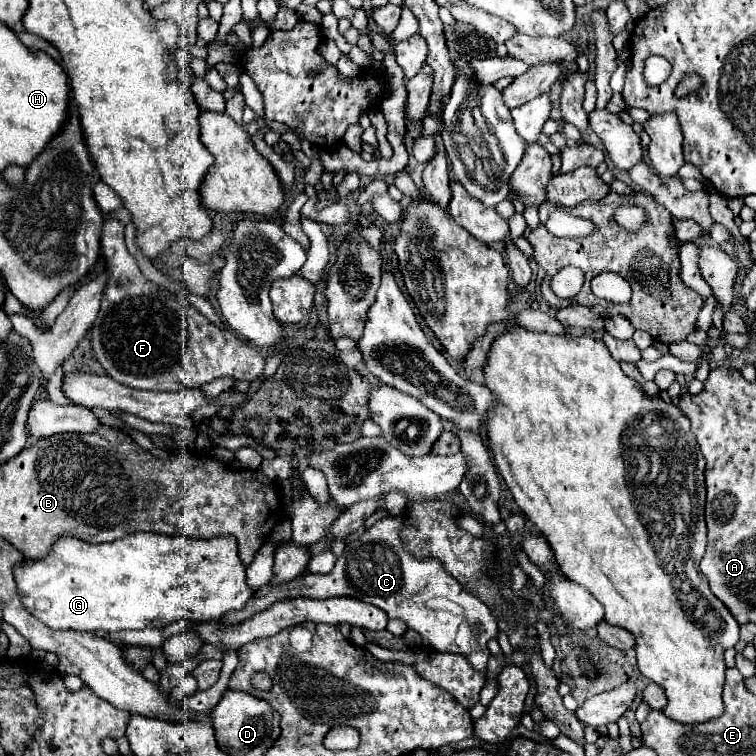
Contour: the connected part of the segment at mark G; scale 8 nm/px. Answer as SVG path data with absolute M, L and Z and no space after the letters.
M129 533L123 539L99 545L61 537L53 543L45 559L25 559L21 565L15 565L13 575L25 609L45 625L59 631L105 629L107 633L113 633L119 629L161 629L183 617L193 621L213 621L229 611L243 609L247 599L253 595L245 583L245 565L237 555L235 537L187 539L157 533Z

